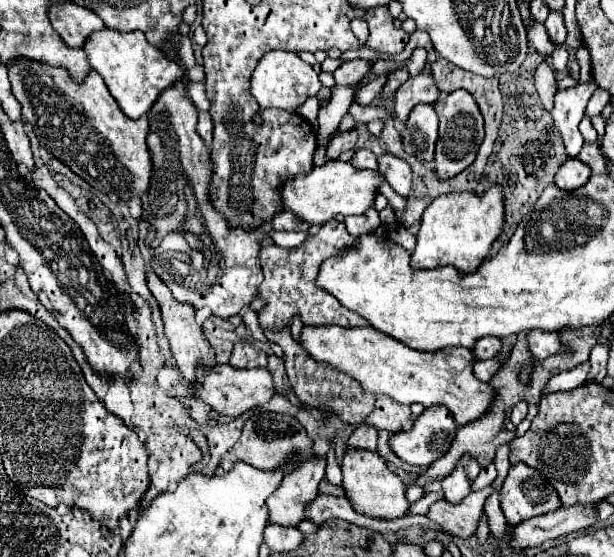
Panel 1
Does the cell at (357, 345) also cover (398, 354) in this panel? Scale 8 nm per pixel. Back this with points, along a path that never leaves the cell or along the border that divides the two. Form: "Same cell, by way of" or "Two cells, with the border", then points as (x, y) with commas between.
Same cell, by way of (377, 347)

